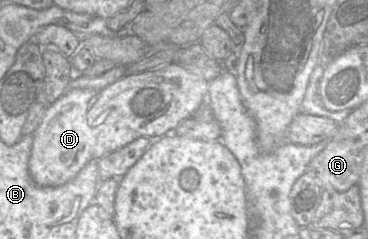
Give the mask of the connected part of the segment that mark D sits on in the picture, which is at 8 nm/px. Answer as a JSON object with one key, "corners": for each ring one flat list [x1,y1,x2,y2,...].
{"corners":[[176,63,125,75,107,87,65,91,46,110,32,133,29,175,41,187,61,186,92,159,99,159,140,136,160,138,207,101,209,81]]}

